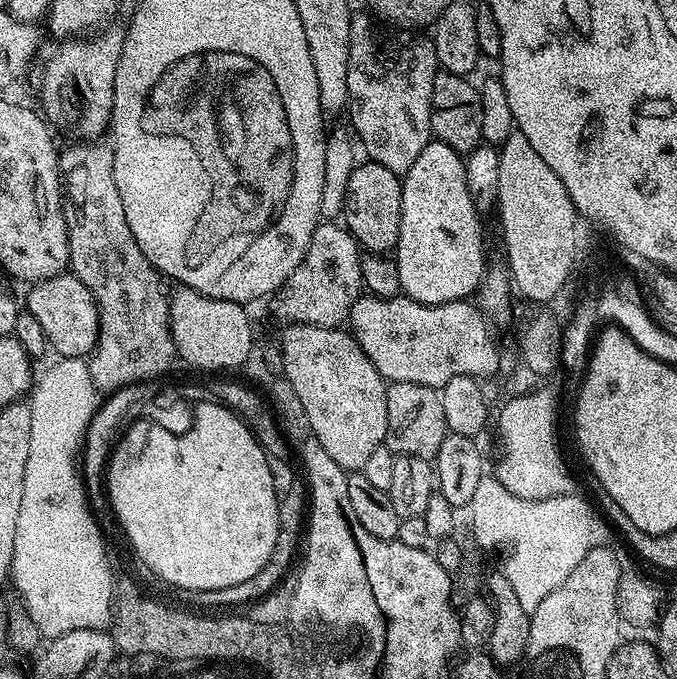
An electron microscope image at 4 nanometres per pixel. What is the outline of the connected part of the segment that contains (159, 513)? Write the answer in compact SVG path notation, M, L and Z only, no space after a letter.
M203 403L193 407L192 425L180 436L152 426L145 448L129 459L121 472L111 473L106 488L110 508L112 504L132 543L128 543L131 551L157 578L196 592L220 591L253 578L266 566L275 539L281 536L278 500L262 446L253 443L252 456L236 460L236 440L249 435L247 426L222 404Z

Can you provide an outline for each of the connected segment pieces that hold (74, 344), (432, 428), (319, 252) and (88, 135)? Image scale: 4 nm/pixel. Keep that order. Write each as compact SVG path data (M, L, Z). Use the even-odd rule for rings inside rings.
M65 270L54 278L46 278L27 289L28 304L26 311L38 318L42 330L48 339L48 347L57 357L79 356L87 358L92 355L96 347L96 339L100 333L100 315L96 309L94 298L90 290L73 276L71 271Z
M418 382L389 383L386 394L386 434L383 444L397 456L413 456L429 462L435 461L442 442L448 437L446 414L442 410L439 391L430 386L418 386Z
M321 222L317 224L302 262L296 267L294 274L290 274L290 278L281 286L280 291L275 293L277 318L284 320L285 325L309 324L319 328L341 327L349 319L354 302L360 297L364 288L361 259L362 249L343 223Z
M105 27L87 38L68 38L48 60L40 80L40 106L44 120L53 129L73 132L73 137L92 142L109 131L116 63L122 58L125 29Z

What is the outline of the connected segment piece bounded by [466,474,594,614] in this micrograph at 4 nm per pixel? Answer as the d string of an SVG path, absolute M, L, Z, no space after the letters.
M485 474L482 482L478 482L478 490L474 490L474 498L468 503L466 515L472 523L472 536L484 548L496 548L499 544L508 547L508 561L502 565L504 577L514 586L514 595L522 610L528 613L536 609L538 602L548 594L554 594L570 574L574 574L574 566L586 558L586 554L594 547L592 540L592 510L593 505L583 500L577 494L566 496L551 496L545 500L527 500L518 498L518 494L510 494L506 486L497 480L495 475Z

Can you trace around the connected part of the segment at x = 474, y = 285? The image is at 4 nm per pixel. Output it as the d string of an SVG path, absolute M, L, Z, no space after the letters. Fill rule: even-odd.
M433 139L424 147L422 154L418 154L418 158L414 158L414 166L410 166L410 170L403 173L402 176L402 222L400 223L398 242L394 249L394 259L398 266L401 293L423 304L445 304L455 300L468 300L471 297L471 292L473 295L479 289L480 283L484 281L486 275L486 267L484 268L484 228L480 225L480 217L482 216L471 198L470 191L467 190L464 163L465 157L461 153L455 152L442 141Z

